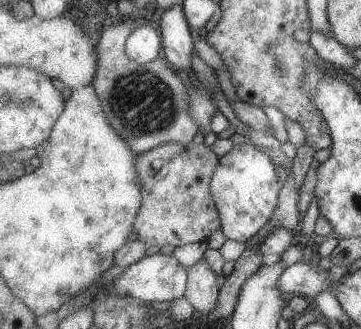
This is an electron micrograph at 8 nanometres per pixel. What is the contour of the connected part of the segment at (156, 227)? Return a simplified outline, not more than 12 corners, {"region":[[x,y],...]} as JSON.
{"region":[[166,142],[138,157],[135,237],[205,242],[222,228],[211,147]]}

